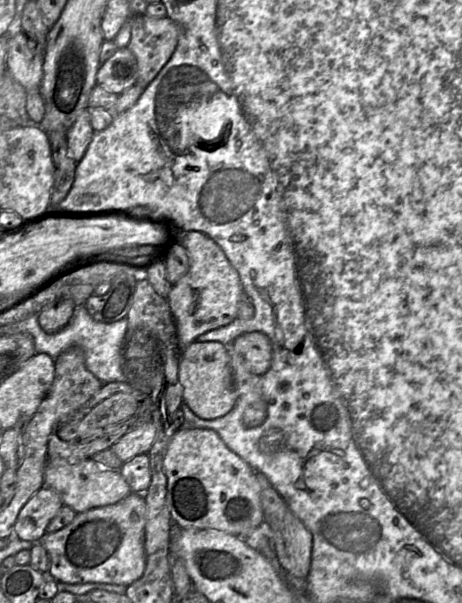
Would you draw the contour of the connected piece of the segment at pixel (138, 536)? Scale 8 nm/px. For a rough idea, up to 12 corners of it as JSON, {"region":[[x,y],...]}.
{"region":[[145,493],[41,540],[47,576],[131,585],[146,567]]}

